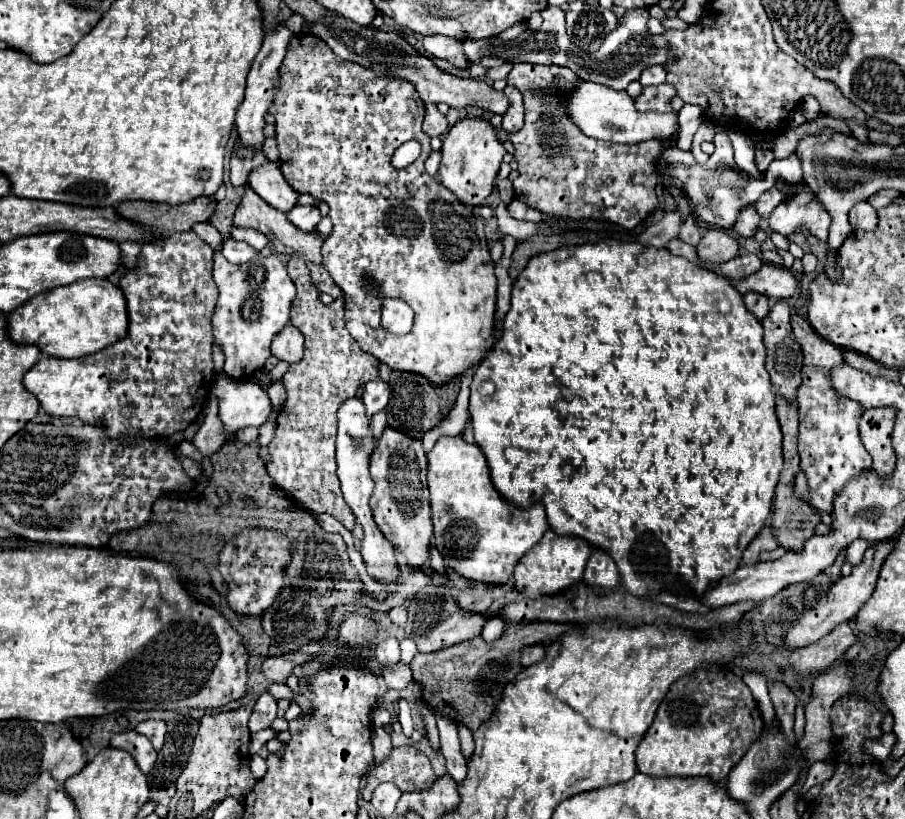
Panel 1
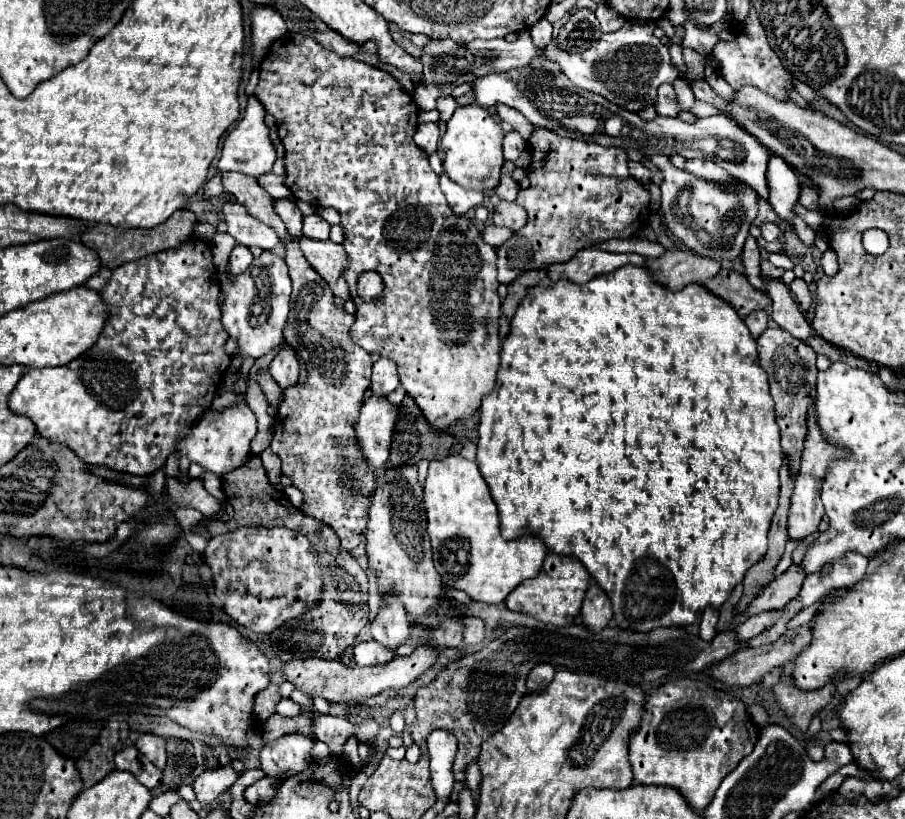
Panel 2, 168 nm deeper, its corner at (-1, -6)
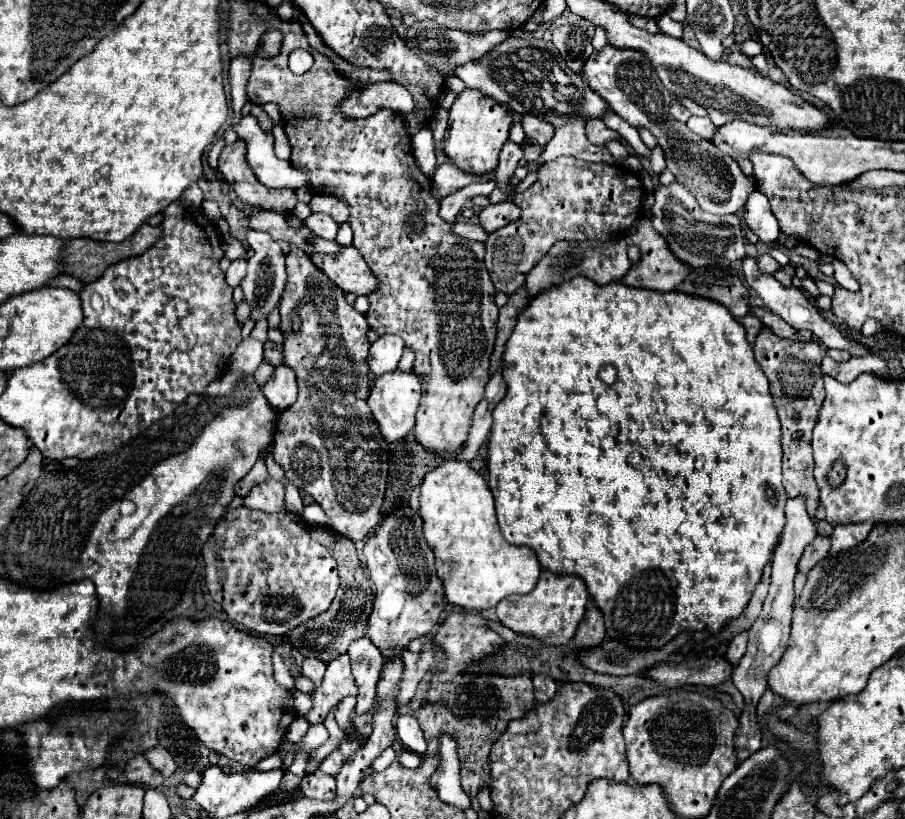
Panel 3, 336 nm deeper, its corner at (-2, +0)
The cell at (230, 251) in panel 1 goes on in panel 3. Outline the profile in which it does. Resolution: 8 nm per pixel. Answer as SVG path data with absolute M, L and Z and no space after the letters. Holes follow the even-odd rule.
M238 258L238 260L232 260L228 272L226 272L226 282L236 288L240 284L240 280L244 278L244 270L246 270L246 260L244 258Z

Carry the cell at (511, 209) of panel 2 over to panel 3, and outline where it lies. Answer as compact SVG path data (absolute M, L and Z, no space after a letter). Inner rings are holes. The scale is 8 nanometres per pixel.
M498 202L498 204L490 204L486 208L480 210L478 220L480 226L484 226L484 230L494 232L500 226L512 224L520 218L520 206L516 206L514 202Z

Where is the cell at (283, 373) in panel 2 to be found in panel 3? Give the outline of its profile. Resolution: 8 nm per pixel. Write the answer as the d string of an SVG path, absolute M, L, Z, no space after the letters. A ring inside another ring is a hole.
M276 366L274 374L262 388L268 404L274 408L274 412L282 412L284 408L292 406L296 402L298 394L298 382L296 382L296 372L290 366Z

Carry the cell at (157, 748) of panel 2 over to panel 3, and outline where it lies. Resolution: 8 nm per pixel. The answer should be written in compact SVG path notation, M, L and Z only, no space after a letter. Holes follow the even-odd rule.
M154 746L154 748L146 750L146 752L144 752L144 756L146 756L146 760L148 760L156 770L160 770L160 772L162 772L162 776L164 776L164 778L168 778L170 774L174 774L176 764L174 764L174 760L172 760L170 752L168 752L164 746Z

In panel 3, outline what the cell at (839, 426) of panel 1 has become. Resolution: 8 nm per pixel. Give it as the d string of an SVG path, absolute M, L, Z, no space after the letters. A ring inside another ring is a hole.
M804 494L796 498L786 500L786 526L780 536L780 544L774 552L774 562L772 562L772 584L770 592L764 600L762 614L756 618L756 622L750 628L750 640L748 640L748 650L742 656L740 664L734 668L732 674L732 684L736 690L744 696L746 700L746 712L740 718L740 730L736 734L736 748L740 754L740 762L748 756L754 754L760 748L760 730L756 724L756 704L762 698L766 686L768 686L768 672L776 666L776 662L782 658L788 638L790 638L790 622L792 622L792 602L794 602L794 576L796 576L796 566L798 560L804 552L804 548L816 538L816 526L806 510L806 498Z

